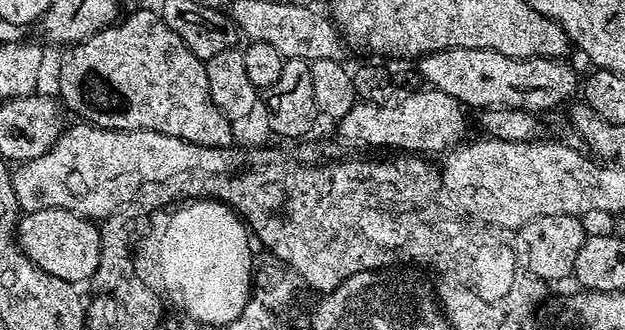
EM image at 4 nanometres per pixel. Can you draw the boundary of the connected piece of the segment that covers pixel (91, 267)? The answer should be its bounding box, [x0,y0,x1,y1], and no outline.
[17,209,101,285]

